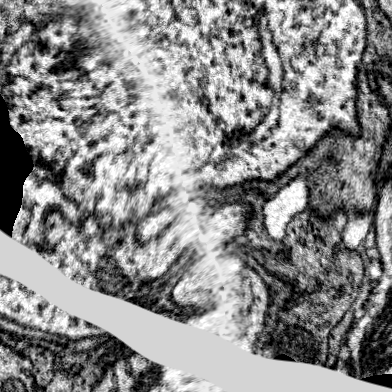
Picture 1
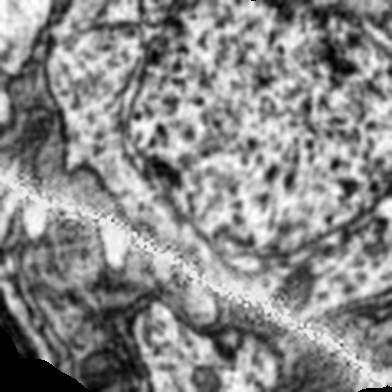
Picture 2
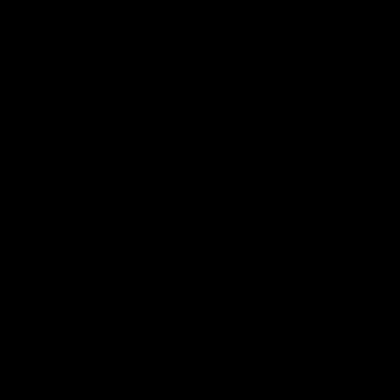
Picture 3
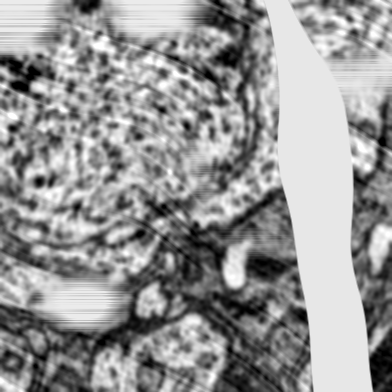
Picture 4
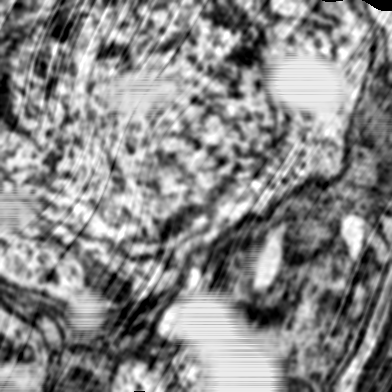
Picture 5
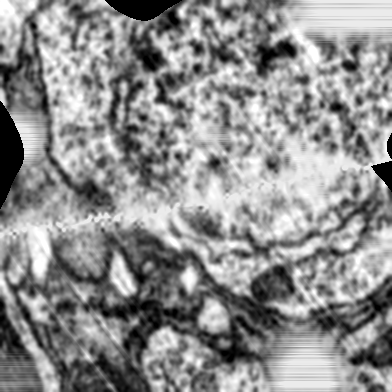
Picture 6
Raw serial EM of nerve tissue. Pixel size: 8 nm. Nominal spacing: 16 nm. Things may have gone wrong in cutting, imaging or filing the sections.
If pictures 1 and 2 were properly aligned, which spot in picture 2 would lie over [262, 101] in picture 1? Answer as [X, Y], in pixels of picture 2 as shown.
[138, 130]

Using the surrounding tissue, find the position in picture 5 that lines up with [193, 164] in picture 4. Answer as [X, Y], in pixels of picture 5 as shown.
[200, 159]

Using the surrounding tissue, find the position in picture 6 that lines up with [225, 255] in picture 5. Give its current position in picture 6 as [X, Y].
[161, 261]

